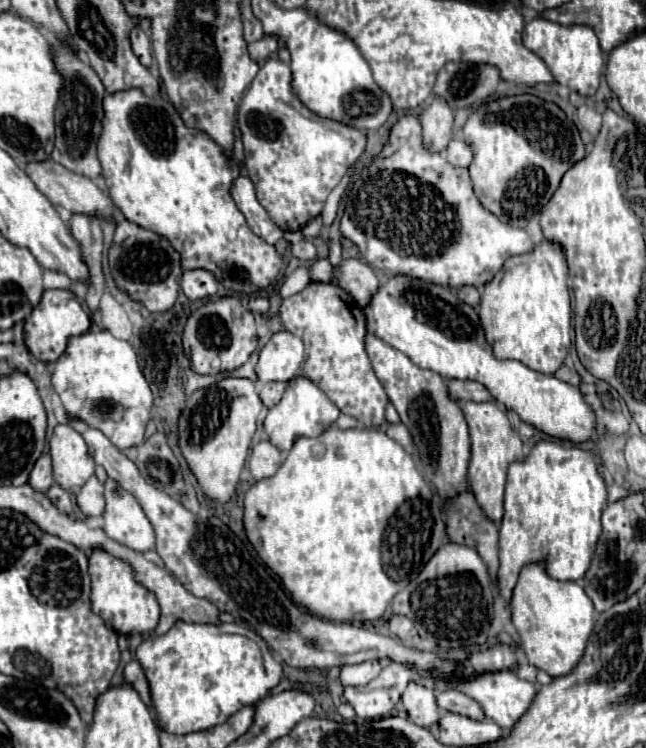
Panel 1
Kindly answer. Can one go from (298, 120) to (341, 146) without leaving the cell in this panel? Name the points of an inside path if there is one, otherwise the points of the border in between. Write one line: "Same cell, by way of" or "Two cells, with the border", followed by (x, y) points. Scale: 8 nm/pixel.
Same cell, by way of (319, 144)

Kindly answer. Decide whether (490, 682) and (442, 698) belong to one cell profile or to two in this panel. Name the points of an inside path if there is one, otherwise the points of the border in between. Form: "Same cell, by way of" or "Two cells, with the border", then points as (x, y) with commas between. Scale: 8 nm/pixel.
Two cells, with the border (455, 687), (465, 693), (465, 695), (478, 701), (487, 719)

